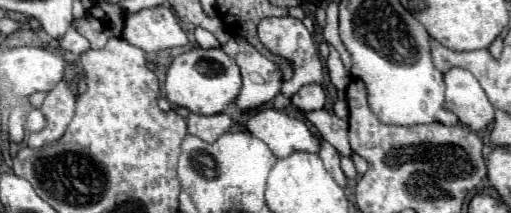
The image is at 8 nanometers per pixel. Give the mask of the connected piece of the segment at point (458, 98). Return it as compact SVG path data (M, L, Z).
M452 68L444 76L446 102L444 108L454 112L462 124L474 132L486 130L494 122L494 108L486 98L480 82L464 68Z

